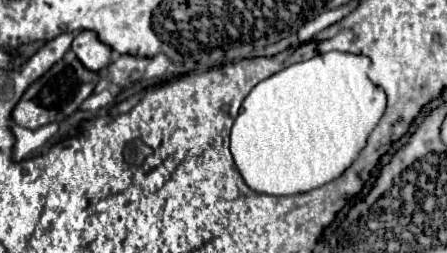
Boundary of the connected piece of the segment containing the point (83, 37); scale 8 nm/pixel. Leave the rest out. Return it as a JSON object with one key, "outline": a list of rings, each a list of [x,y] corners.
{"outline":[[[80,31],[72,41],[72,51],[90,71],[100,71],[110,65],[110,47],[94,31]]]}

